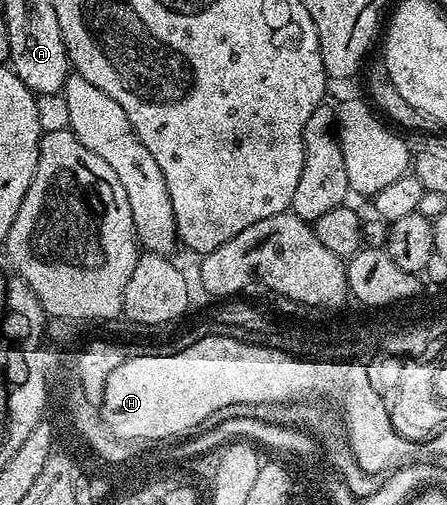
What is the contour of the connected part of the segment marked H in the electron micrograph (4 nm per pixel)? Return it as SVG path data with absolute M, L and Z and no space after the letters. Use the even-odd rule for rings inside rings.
M204 337L201 343L188 346L184 350L180 350L176 354L147 354L144 357L128 358L126 362L122 362L120 366L117 366L116 370L112 370L108 374L110 378L110 391L105 391L105 397L108 398L108 419L111 426L120 426L120 430L125 435L138 435L144 437L152 437L153 439L164 439L169 441L172 436L182 436L185 432L193 430L197 424L205 425L210 414L214 414L216 410L225 408L227 410L237 409L245 400L295 400L298 394L302 396L311 396L315 392L336 392L340 398L340 403L345 406L345 413L342 415L350 423L352 434L354 435L354 449L353 452L357 452L358 458L366 463L366 468L382 468L385 460L394 460L396 457L396 450L400 445L390 437L390 431L388 426L384 426L386 421L385 415L376 406L376 397L373 394L368 394L368 386L366 380L362 377L362 369L360 369L360 363L355 362L353 359L338 360L331 358L323 358L324 360L316 361L311 368L309 368L307 359L304 359L301 355L291 354L284 352L278 348L267 346L264 343L247 342L245 339L238 339L236 337Z

